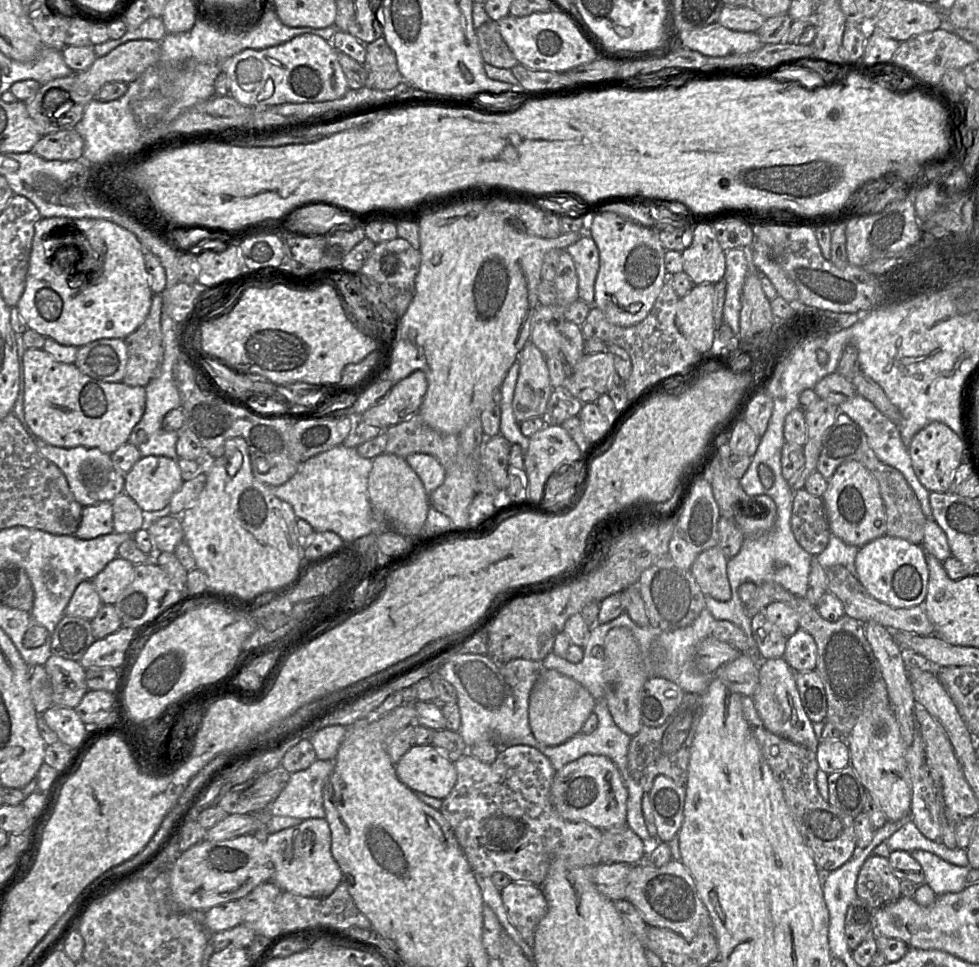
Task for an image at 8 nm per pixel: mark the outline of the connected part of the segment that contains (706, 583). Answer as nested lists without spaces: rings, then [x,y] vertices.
[[[716,546],[701,552],[693,562],[690,571],[705,596],[711,596],[721,602],[730,600],[728,560]]]

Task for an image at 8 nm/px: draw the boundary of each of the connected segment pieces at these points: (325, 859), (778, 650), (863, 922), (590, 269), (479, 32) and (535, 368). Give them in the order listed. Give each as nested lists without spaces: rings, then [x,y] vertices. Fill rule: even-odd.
[[[309,818],[300,824],[268,834],[265,852],[274,865],[272,880],[282,891],[304,897],[327,897],[342,881],[342,872],[331,853],[331,831],[326,819]]]
[[[763,612],[751,618],[751,629],[763,660],[783,657],[787,637],[766,618]]]
[[[859,898],[849,905],[845,917],[845,939],[851,951],[867,938],[876,936],[875,912],[877,909]]]
[[[585,234],[565,250],[575,264],[579,299],[592,307],[595,304],[595,280],[600,265],[598,247],[590,235]]]
[[[487,20],[476,29],[476,35],[484,63],[502,69],[519,64],[500,34],[498,21]]]
[[[529,341],[521,350],[520,370],[514,391],[512,408],[518,423],[532,417],[542,417],[553,391],[545,355]]]

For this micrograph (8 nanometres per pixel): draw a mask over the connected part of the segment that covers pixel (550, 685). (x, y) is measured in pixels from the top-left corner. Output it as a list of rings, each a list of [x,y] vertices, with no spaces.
[[[557,670],[541,671],[529,698],[529,725],[534,737],[544,745],[560,745],[580,733],[597,700],[581,683]]]

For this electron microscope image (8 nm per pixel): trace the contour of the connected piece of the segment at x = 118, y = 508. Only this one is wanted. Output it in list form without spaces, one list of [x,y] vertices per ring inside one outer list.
[[[125,492],[112,500],[113,528],[116,533],[134,534],[148,523],[148,516]]]

